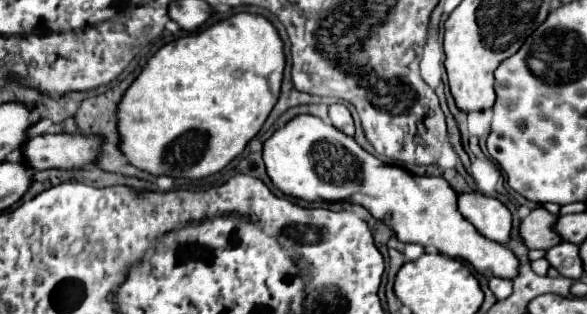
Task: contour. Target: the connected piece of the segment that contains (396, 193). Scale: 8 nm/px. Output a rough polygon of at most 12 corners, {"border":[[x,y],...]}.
{"border":[[298,115],[264,143],[272,183],[348,201],[398,241],[484,277],[518,259],[464,221],[442,177],[382,165]]}

